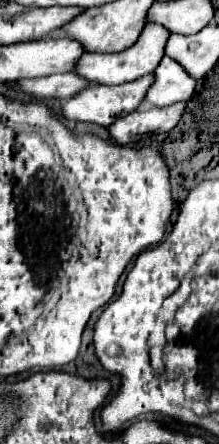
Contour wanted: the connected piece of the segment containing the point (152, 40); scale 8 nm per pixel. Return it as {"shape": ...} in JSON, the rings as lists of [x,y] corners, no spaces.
{"shape":[[[147,24],[141,32],[141,38],[137,38],[137,44],[117,54],[85,54],[81,56],[81,60],[77,60],[77,68],[73,68],[73,74],[85,76],[85,80],[89,80],[91,84],[125,84],[137,80],[145,74],[151,74],[157,68],[157,64],[163,58],[163,48],[167,38],[169,30],[165,30],[159,24]]]}

